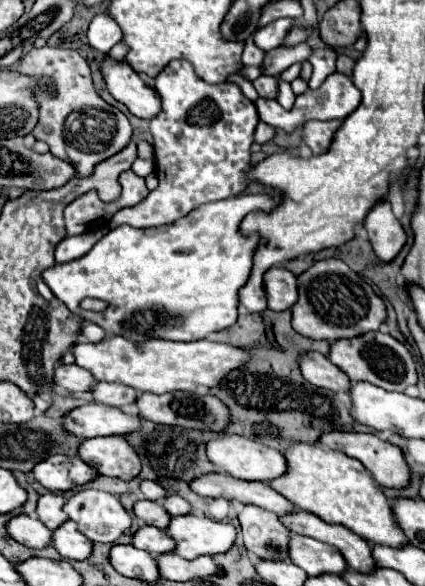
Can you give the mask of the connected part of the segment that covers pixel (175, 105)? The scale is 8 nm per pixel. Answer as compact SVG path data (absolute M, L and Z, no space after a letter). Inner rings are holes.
M174 60L156 76L156 92L162 100L162 108L150 120L150 134L154 138L152 142L154 160L156 160L154 174L158 176L160 184L154 192L148 194L148 198L142 204L122 208L110 220L110 228L118 228L122 224L128 224L134 228L172 224L178 218L192 212L194 208L214 202L214 200L238 196L248 186L246 172L250 168L250 156L252 156L250 146L254 142L254 128L258 124L258 112L254 110L254 104L248 98L244 98L238 84L232 84L232 82L208 84L196 76L188 60Z

